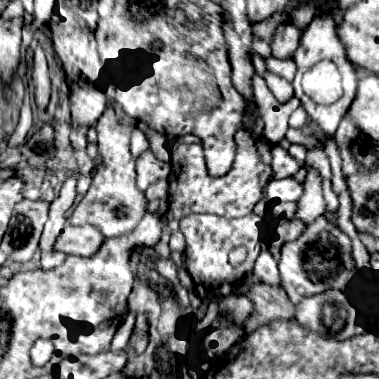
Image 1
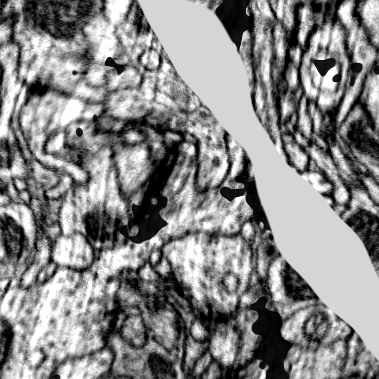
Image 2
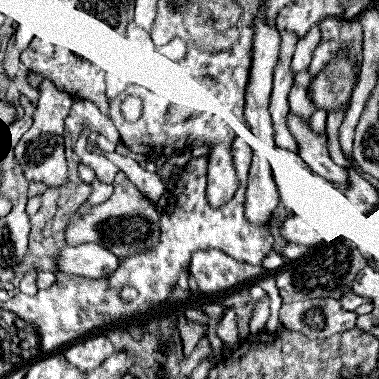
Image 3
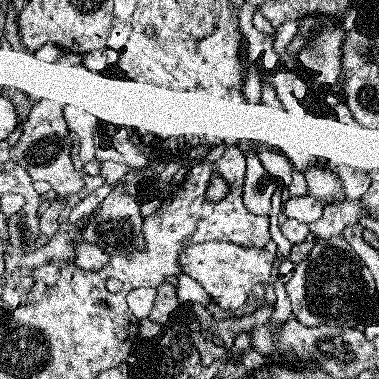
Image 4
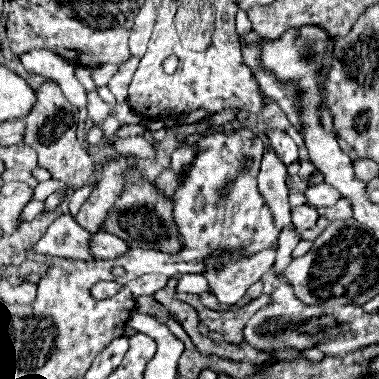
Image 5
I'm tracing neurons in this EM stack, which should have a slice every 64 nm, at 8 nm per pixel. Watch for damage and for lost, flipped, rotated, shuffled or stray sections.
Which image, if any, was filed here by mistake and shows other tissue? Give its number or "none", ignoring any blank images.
none

